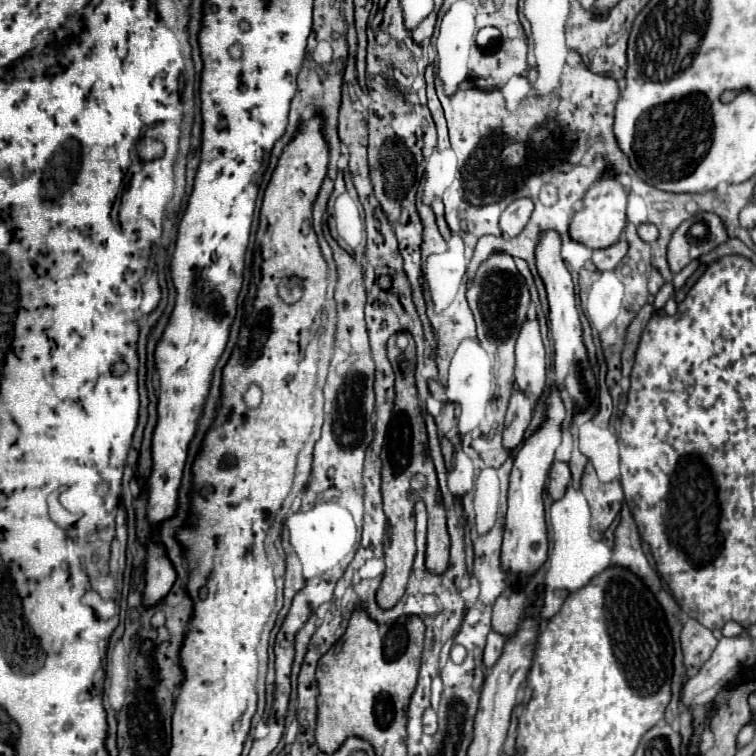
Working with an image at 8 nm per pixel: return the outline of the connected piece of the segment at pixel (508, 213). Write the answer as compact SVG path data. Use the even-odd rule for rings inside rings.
M531 198L513 200L513 202L505 208L505 212L501 214L499 226L501 226L501 230L503 230L503 236L507 236L507 238L517 236L517 234L527 226L527 222L529 222L529 218L531 218L531 214L533 214L533 208L535 208L535 204L533 204Z

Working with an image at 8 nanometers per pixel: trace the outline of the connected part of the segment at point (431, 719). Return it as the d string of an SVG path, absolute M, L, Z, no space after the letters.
M427 708L423 714L423 732L429 736L433 736L437 732L437 714L431 708Z

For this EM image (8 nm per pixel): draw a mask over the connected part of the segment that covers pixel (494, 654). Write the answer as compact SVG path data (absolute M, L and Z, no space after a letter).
M491 632L487 636L487 646L485 646L485 656L483 656L483 662L487 668L491 668L497 662L497 658L501 656L503 644L505 644L505 636L501 636L499 632Z

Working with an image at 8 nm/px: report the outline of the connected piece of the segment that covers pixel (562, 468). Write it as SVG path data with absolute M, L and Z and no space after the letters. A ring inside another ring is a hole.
M553 462L551 472L549 472L549 496L553 500L559 500L565 494L569 482L571 482L569 464L565 464L565 462Z

